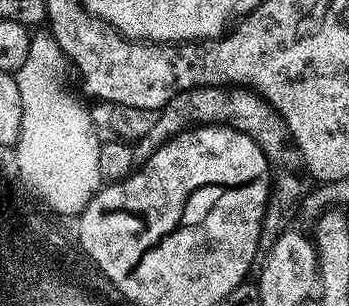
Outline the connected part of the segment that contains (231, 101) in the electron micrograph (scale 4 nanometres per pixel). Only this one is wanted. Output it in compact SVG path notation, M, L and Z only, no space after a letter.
M196 86L184 90L175 95L166 106L161 107L155 125L147 132L147 136L132 143L134 167L141 167L163 143L171 141L176 134L199 126L230 126L232 130L251 136L251 140L259 144L272 178L269 203L265 206L263 224L259 232L257 256L261 260L268 258L271 248L275 248L275 240L279 240L279 236L290 229L292 222L289 221L296 216L297 206L299 210L311 190L311 186L305 183L306 175L303 173L301 154L293 142L283 116L275 112L269 101L259 97L255 91L245 89L244 86Z

